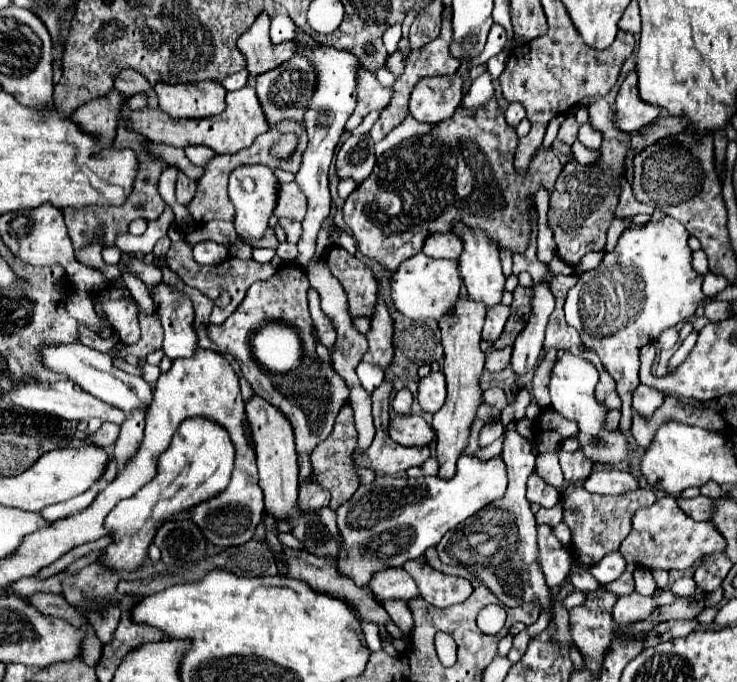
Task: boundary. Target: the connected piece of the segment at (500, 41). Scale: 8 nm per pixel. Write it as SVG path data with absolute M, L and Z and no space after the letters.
M495 23L495 25L491 27L491 31L489 31L489 39L487 39L487 45L485 45L483 53L473 59L473 65L477 65L477 63L487 63L487 59L491 59L491 55L501 53L505 41L507 41L507 37L505 37L505 27L501 27L501 25Z

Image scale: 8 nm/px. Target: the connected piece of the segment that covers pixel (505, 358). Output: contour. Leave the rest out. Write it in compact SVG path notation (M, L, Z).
M511 347L495 349L491 355L487 355L485 369L489 369L489 371L503 371L509 363L511 363Z

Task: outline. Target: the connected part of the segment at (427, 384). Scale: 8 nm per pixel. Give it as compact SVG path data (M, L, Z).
M429 373L419 381L417 401L425 413L437 413L445 403L445 377L443 373Z

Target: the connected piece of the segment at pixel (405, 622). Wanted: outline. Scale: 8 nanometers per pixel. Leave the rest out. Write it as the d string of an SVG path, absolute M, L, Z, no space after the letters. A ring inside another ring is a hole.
M383 601L383 605L385 605L387 613L393 617L393 623L395 623L405 635L409 635L413 619L411 619L411 613L409 613L409 607L405 605L405 601Z

